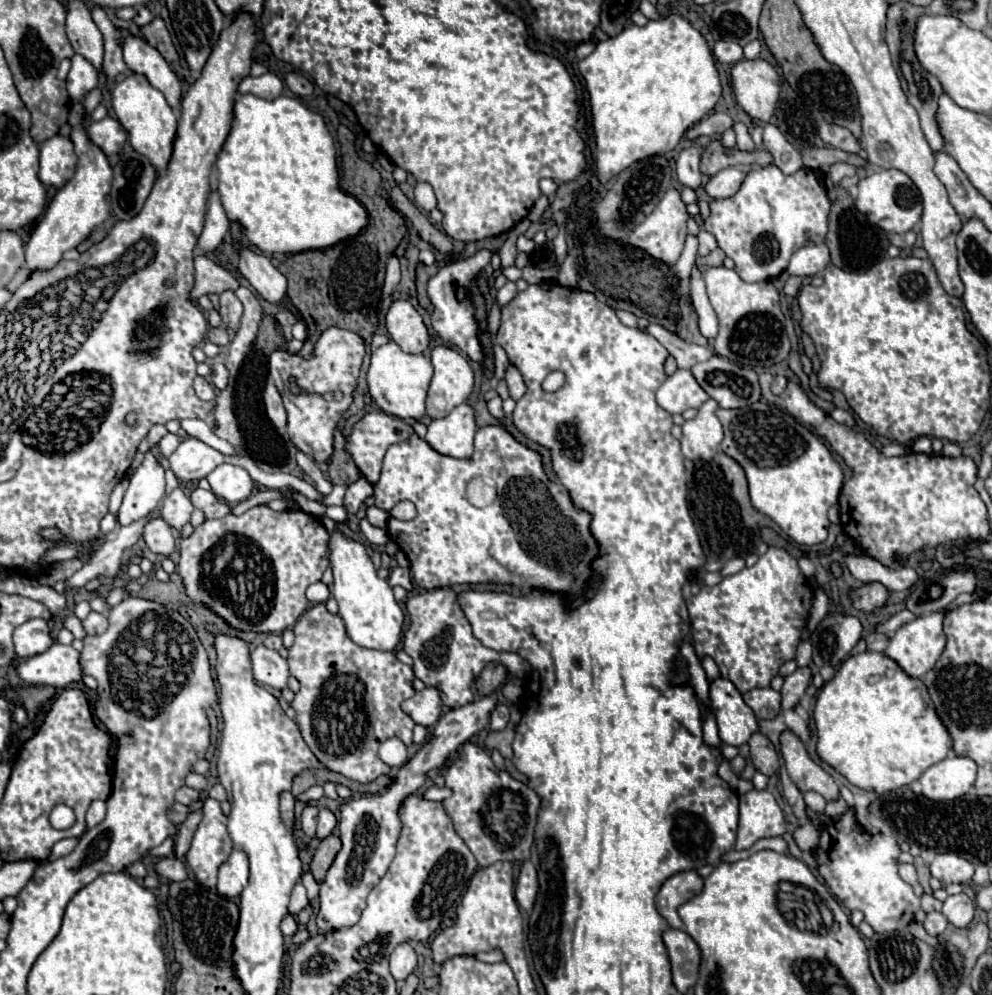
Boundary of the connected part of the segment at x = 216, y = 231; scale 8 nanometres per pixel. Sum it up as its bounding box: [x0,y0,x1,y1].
[198,185,230,253]

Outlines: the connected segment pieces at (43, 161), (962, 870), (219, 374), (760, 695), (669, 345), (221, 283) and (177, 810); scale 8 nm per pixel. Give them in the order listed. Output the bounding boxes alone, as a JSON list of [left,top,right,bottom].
[[38,135,76,189],[930,853,974,885],[212,361,228,389],[742,687,782,719],[648,323,712,369],[192,255,240,299],[170,803,190,825]]

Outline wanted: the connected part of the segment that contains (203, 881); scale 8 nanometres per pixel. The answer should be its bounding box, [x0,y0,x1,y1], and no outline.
[186,797,232,889]

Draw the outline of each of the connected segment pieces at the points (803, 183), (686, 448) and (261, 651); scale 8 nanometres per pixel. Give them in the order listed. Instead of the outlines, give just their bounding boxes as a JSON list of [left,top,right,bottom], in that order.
[[704,165,830,283],[682,401,722,461],[250,645,290,689]]

